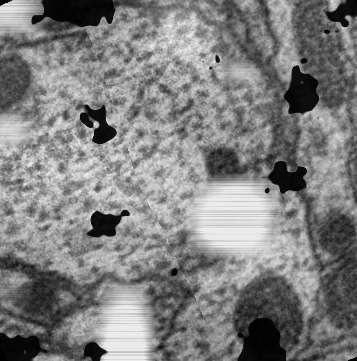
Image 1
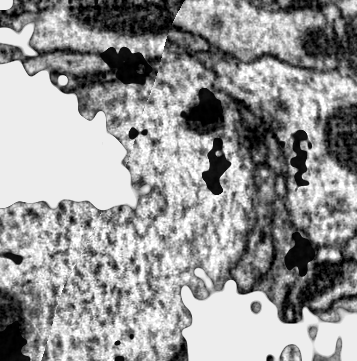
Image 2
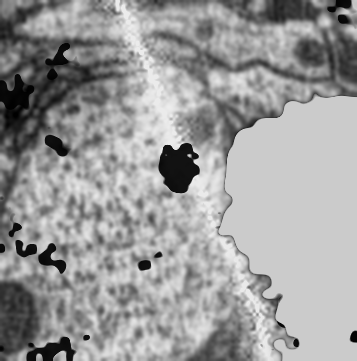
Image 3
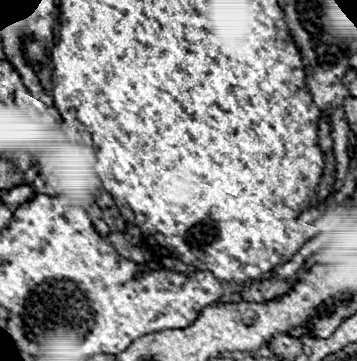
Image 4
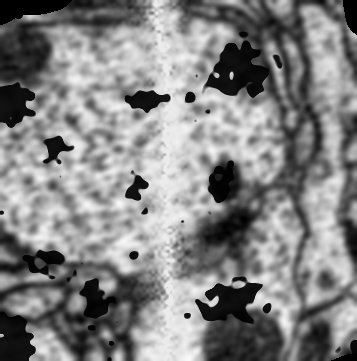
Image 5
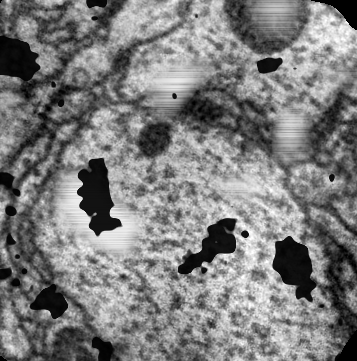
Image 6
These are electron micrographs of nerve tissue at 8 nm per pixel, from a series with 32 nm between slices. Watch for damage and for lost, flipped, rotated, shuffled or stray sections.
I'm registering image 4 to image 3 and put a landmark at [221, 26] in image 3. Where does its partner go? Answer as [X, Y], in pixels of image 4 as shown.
[238, 333]

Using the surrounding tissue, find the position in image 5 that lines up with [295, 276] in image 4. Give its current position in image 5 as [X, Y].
[301, 110]

